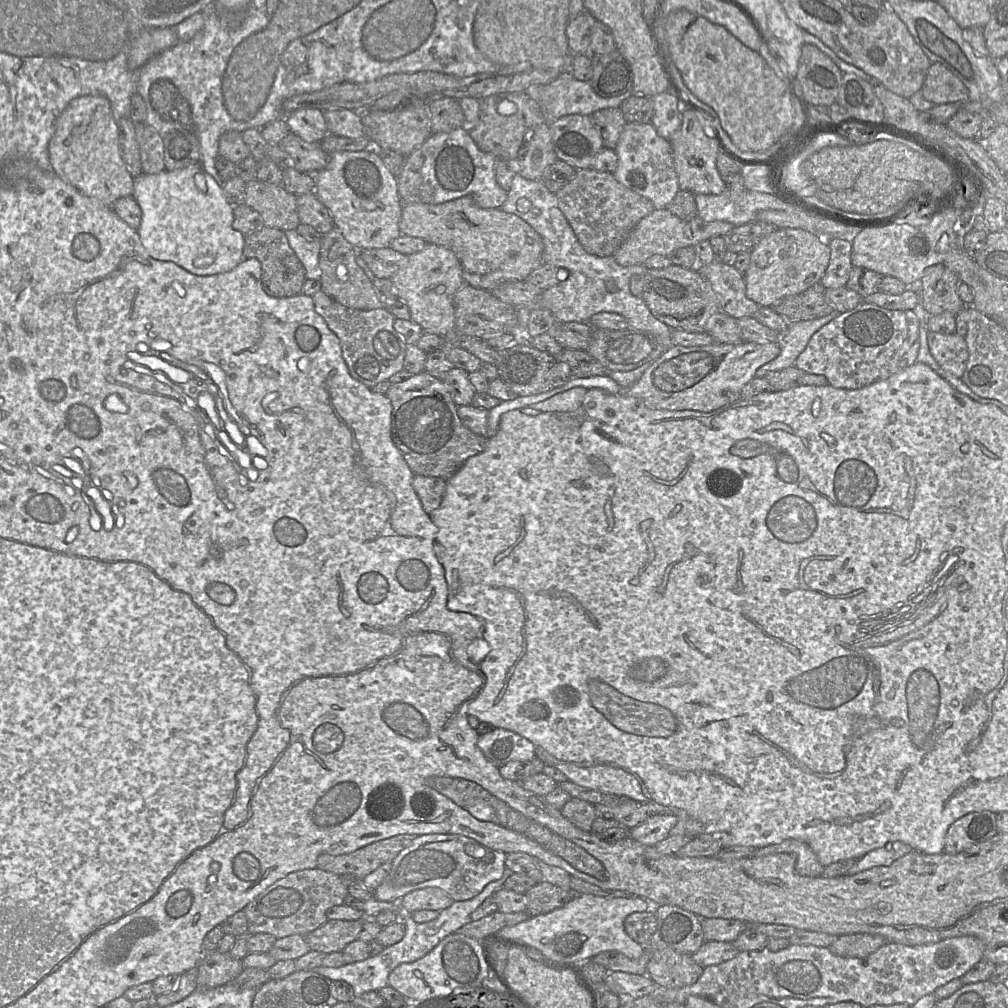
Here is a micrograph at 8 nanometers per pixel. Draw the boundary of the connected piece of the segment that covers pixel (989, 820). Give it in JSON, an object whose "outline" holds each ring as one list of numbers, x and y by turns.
{"outline":[[979,811,967,814,949,827,944,852,957,854,983,843,998,834,996,814]]}

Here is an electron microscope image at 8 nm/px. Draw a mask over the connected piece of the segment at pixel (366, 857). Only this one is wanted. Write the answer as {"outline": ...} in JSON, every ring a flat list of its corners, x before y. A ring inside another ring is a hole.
{"outline":[[400,834,366,845,354,852,342,855,321,854,317,859,319,869,337,875,352,874,358,880,393,859,418,835]]}

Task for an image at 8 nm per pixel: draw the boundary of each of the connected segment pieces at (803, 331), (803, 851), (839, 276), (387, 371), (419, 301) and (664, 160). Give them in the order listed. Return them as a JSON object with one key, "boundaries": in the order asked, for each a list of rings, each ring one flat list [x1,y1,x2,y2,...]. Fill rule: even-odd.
{"boundaries":[[[834,310,829,315,821,318,790,324,789,328,784,333,780,333,778,341,780,347,779,355,772,361,761,366,756,371,755,376,763,378,769,372,793,366,798,356,806,348,813,334,839,314,841,313]],[[787,839,779,844,756,848,754,853,748,857,763,857,769,854,781,853,790,853,795,855,795,871,801,876,820,876,825,868,819,862,816,854,810,846,796,839]],[[842,238,826,240,830,248,830,260,820,283,825,289,845,287,853,268,852,243]],[[323,290,313,296,315,310,340,340,342,356,352,377,369,388,404,369,407,344,394,328,396,317,384,307,357,310,346,307]],[[427,243,423,250,407,257,406,263,391,280,397,297,410,308,411,320,419,324,424,332,431,332,444,337,455,329,454,294,463,284,467,283,464,283,461,263,453,251,437,244]],[[651,122,626,123,615,147,618,157,615,179,629,190,648,198,655,209,667,208,680,190,674,168,672,144,661,137]]]}

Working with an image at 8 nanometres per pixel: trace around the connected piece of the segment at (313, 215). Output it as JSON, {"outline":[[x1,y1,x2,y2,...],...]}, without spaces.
{"outline":[[315,193,297,196,297,211,301,223,312,226,322,235,335,227,331,213]]}

